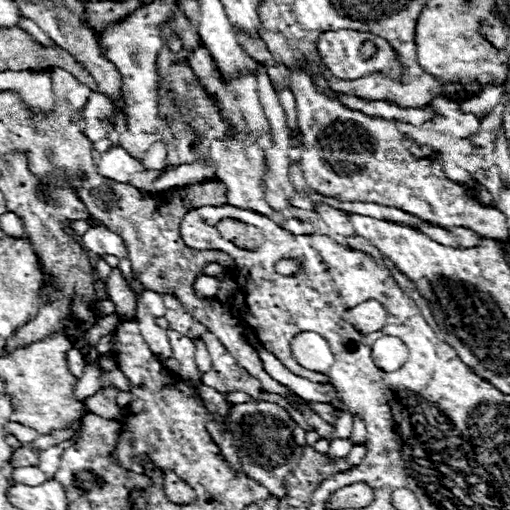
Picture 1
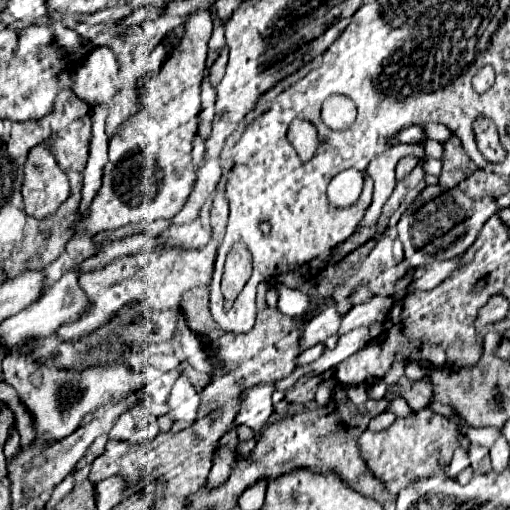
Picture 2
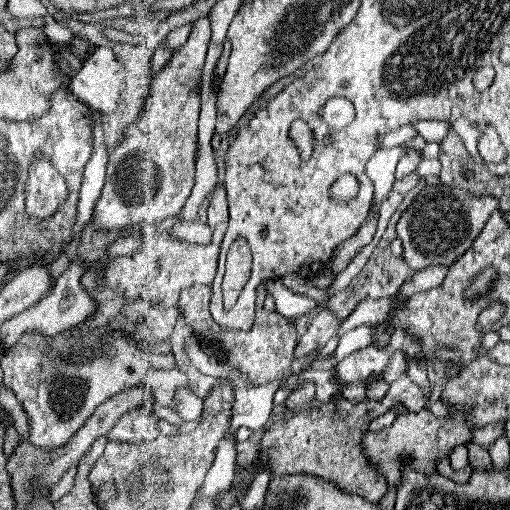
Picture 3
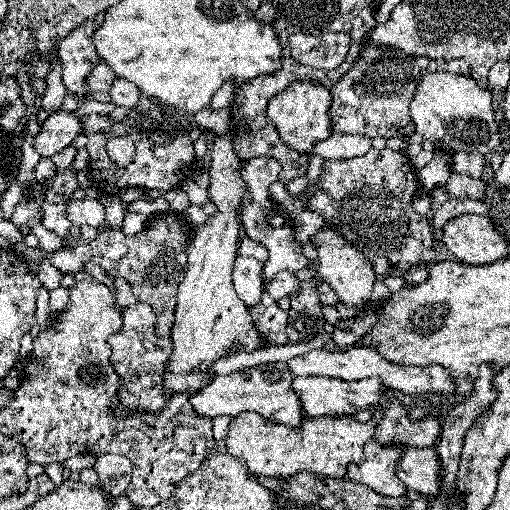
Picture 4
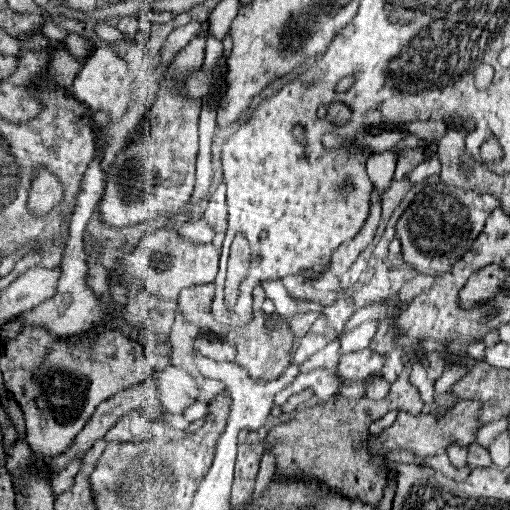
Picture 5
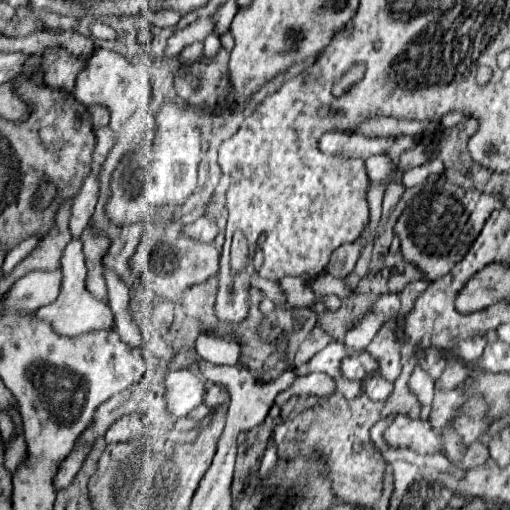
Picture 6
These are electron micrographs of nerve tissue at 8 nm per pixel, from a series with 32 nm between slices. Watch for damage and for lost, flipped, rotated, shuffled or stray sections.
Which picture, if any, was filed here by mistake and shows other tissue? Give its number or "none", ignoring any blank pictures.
4

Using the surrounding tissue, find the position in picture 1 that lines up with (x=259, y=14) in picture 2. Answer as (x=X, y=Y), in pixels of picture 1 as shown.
(x=494, y=285)

